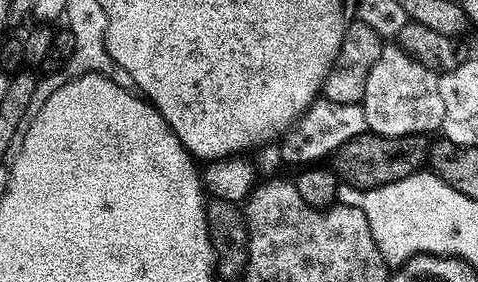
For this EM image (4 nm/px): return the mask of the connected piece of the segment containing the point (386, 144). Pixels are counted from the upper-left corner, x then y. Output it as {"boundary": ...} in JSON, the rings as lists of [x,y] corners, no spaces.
{"boundary":[[[365,131],[361,136],[351,138],[332,157],[331,164],[338,177],[353,188],[362,190],[387,186],[403,178],[413,176],[429,164],[431,140],[428,135],[419,136],[377,136]]]}

